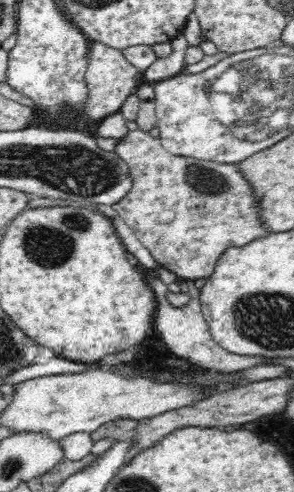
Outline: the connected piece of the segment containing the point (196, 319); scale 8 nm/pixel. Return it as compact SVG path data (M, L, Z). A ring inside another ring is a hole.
M159 279L150 281L150 289L153 291L156 307L153 313L153 329L160 335L160 339L164 342L167 349L174 353L176 357L188 360L191 364L204 367L207 371L218 372L232 372L236 370L248 370L249 368L256 367L264 362L268 365L270 359L262 358L261 356L242 356L232 353L219 345L213 339L209 330L208 322L204 319L201 305L200 305L200 291L195 284L195 280L186 280L188 286L188 296L190 296L190 303L184 307L174 307L168 301L168 288Z

